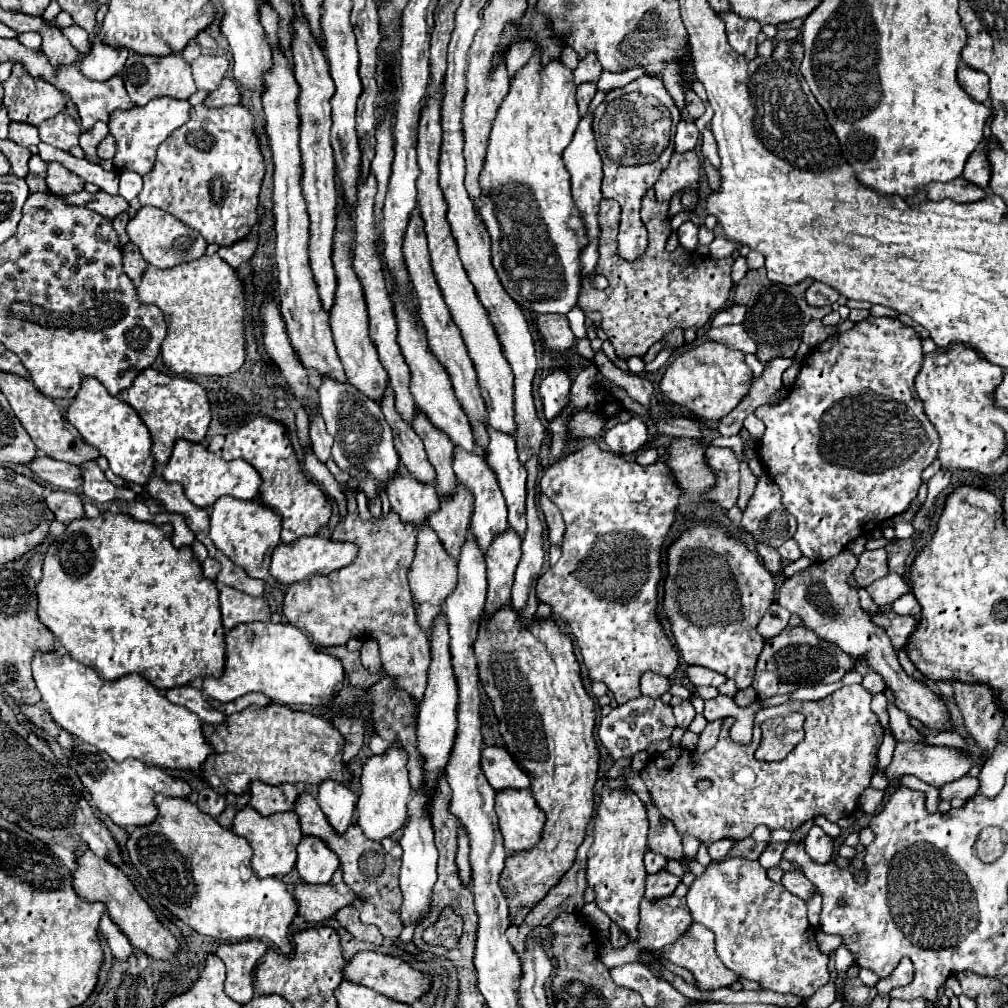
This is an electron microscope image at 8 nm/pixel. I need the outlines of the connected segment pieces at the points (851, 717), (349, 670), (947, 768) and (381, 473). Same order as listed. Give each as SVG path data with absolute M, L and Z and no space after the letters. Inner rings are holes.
M856 684L856 686L842 686L840 690L832 692L824 700L816 700L816 702L790 700L790 702L774 706L774 708L762 708L754 716L754 736L748 746L734 744L728 738L728 730L730 730L734 718L724 718L722 732L718 736L716 746L702 756L700 764L692 764L691 751L688 752L680 747L670 748L668 752L650 758L648 764L644 766L644 770L640 772L640 776L646 782L652 802L660 810L660 814L664 818L672 820L676 830L682 836L686 836L686 834L696 836L706 846L710 846L714 840L720 840L724 836L738 838L738 840L748 838L758 824L764 824L770 830L774 830L774 828L796 830L800 824L804 824L806 820L810 820L814 816L826 816L830 822L836 822L838 818L848 816L856 808L860 794L870 786L870 778L876 770L876 752L882 742L882 726L880 726L876 714L870 710L870 702L872 702L872 694L864 686ZM792 712L800 712L806 716L806 738L780 762L756 760L754 752L756 752L756 748L760 744L760 736L762 736L760 724L764 720L788 716ZM652 762L658 770L658 776L652 776ZM702 778L712 782L710 790L706 790L706 792L696 790L696 782Z
M322 646L318 650L326 652L326 654L334 654L344 664L344 672L346 672L348 684L352 688L370 688L384 676L384 672L382 674L370 674L360 662L360 652L348 652L344 646L328 646L328 648Z
M898 742L892 764L886 768L886 774L888 774L888 780L894 780L902 774L912 774L930 786L942 788L942 784L948 784L952 780L966 776L974 766L982 766L992 756L994 756L994 752L990 752L988 756L980 756L980 754L972 754L972 752L966 752L960 748L932 746L932 744L924 744L924 742L922 744L920 742L916 742L916 744L914 742Z
M324 380L318 388L320 396L320 414L326 422L328 434L334 436L332 458L340 470L346 470L356 482L358 490L366 494L368 504L380 498L380 492L386 490L388 480L400 474L400 458L392 442L392 430L380 412L380 404L366 398L348 382Z

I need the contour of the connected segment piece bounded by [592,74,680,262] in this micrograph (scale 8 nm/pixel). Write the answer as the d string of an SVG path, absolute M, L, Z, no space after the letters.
M644 74L642 78L626 84L624 88L614 88L606 94L604 102L596 108L594 114L594 138L598 138L598 152L602 158L602 194L604 198L612 198L622 206L622 218L620 218L620 232L618 232L618 254L632 262L638 260L646 248L648 248L648 230L644 228L640 220L640 200L642 196L654 186L662 170L666 170L668 160L674 150L674 134L676 134L676 124L680 122L680 110L676 108L672 96L668 96L664 84L660 78Z

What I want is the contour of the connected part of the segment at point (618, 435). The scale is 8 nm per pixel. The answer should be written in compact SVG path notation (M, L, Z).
M632 416L628 422L614 424L606 434L604 442L606 446L620 456L638 452L648 442L648 426L642 422L642 418Z

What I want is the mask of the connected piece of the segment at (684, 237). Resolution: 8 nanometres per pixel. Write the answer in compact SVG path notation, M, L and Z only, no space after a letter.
M684 222L680 228L678 228L678 240L680 240L680 246L684 250L696 250L698 246L698 226L694 222Z

